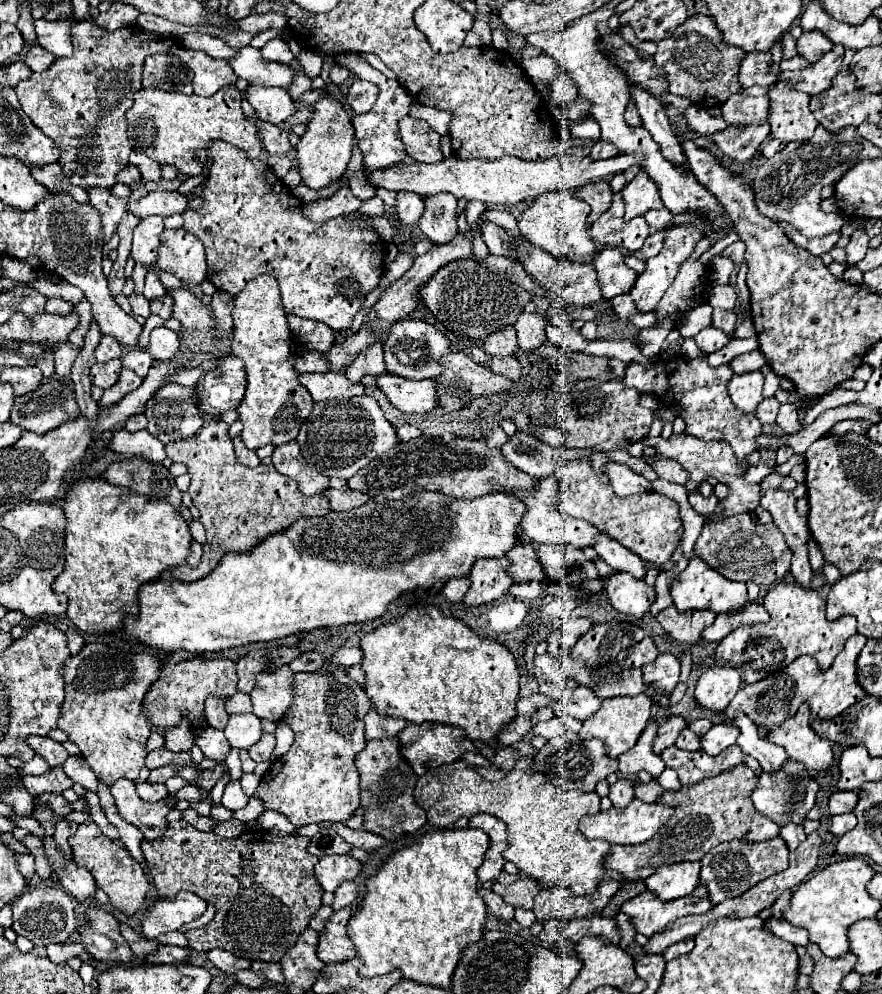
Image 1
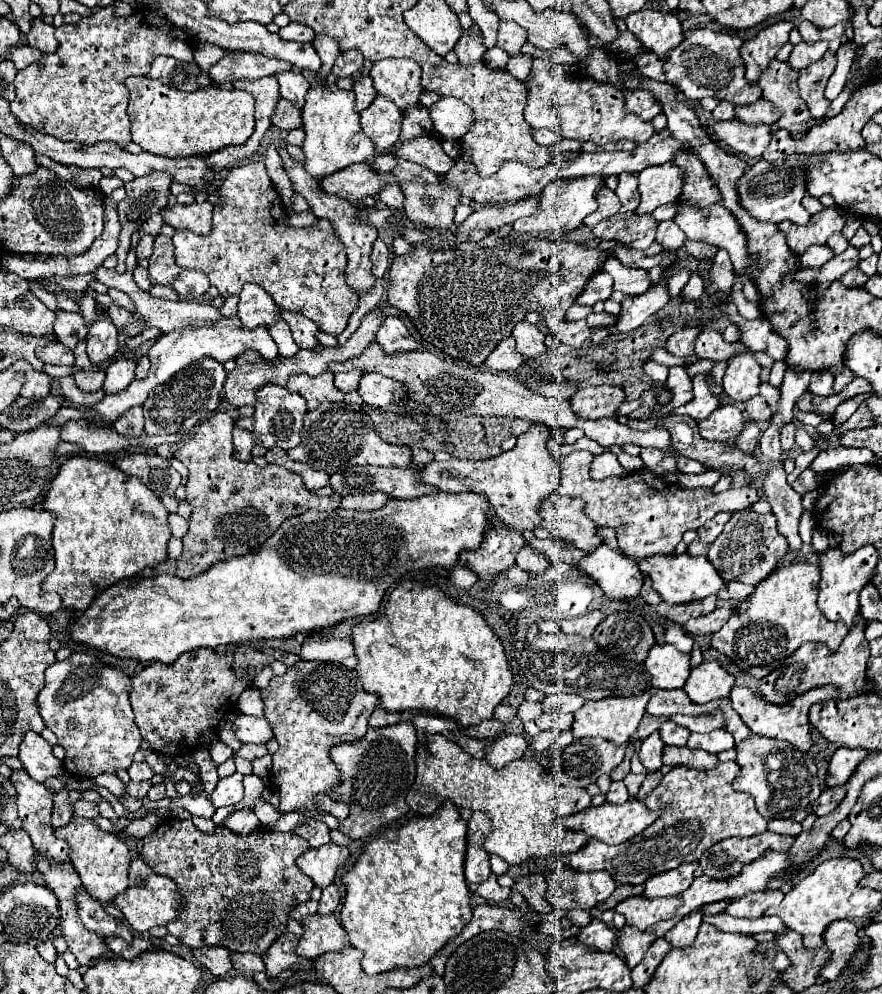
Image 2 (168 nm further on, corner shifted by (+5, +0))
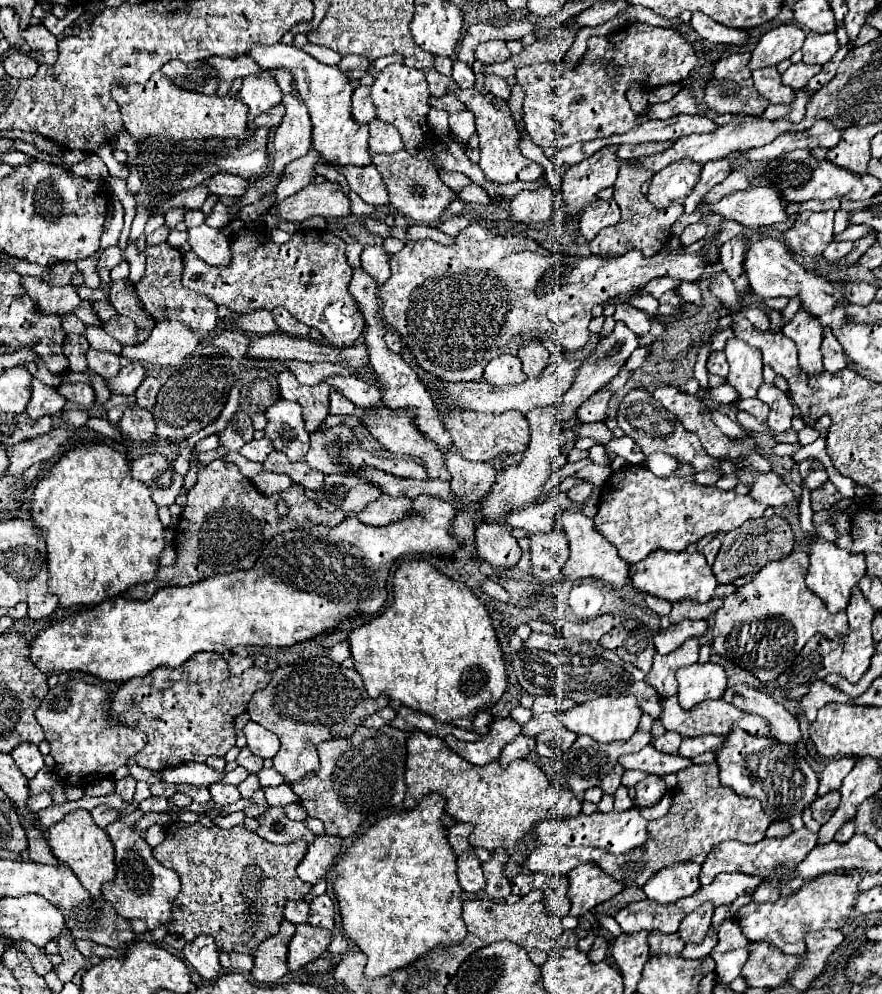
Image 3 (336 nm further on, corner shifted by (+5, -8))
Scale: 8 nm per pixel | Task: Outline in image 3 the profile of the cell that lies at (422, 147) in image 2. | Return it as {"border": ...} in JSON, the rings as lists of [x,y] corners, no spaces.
{"border":[[[439,171],[441,181],[453,191],[453,193],[461,193],[463,187],[467,187],[471,183],[469,177],[465,177],[463,173],[447,173],[447,171]]]}

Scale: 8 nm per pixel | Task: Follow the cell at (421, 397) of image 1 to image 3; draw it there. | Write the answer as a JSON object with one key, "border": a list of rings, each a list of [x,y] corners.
{"border":[[[343,375],[327,377],[323,379],[323,383],[327,383],[331,389],[335,389],[337,393],[347,397],[351,403],[355,403],[361,409],[371,409],[371,405],[377,405],[381,401],[381,391],[375,385],[369,385],[351,375],[349,377],[343,377]]]}

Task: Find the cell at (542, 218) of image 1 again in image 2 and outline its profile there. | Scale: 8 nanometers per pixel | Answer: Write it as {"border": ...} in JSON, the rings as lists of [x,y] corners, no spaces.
{"border":[[[579,177],[577,181],[553,181],[549,183],[543,193],[539,195],[539,209],[537,213],[529,215],[529,217],[521,217],[513,223],[513,229],[517,233],[551,233],[555,229],[577,229],[583,219],[593,213],[597,209],[597,199],[595,199],[595,191],[601,183],[601,177]]]}

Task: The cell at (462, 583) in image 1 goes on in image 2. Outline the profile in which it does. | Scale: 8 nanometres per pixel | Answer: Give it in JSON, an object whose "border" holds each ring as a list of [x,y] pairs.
{"border":[[[453,569],[449,583],[457,589],[469,589],[471,585],[477,583],[477,577],[473,573],[469,573],[469,569]]]}

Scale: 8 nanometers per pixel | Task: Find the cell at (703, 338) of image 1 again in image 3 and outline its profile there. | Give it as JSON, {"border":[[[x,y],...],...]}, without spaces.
{"border":[[[723,351],[709,355],[707,371],[709,371],[709,373],[715,373],[715,375],[721,375],[721,377],[727,377],[729,365],[727,365],[727,359],[725,359],[725,353],[723,353]]]}

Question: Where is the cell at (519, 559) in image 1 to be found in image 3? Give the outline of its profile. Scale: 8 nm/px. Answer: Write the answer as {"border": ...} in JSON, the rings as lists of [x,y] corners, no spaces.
{"border":[[[555,525],[549,533],[529,533],[533,575],[541,581],[555,579],[569,557],[569,541],[563,529]]]}

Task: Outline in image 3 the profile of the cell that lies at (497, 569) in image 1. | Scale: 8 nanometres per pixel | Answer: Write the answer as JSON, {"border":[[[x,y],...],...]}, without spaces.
{"border":[[[479,523],[475,529],[475,545],[479,559],[499,569],[515,567],[521,559],[521,547],[505,523]]]}

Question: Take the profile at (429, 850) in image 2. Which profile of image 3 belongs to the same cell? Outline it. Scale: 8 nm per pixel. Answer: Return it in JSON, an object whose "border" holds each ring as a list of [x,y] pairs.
{"border":[[[427,793],[415,809],[391,813],[375,821],[361,837],[353,841],[347,853],[333,865],[331,879],[337,895],[339,913],[345,935],[359,945],[367,955],[365,975],[381,977],[389,971],[401,969],[433,947],[449,947],[465,937],[465,923],[461,919],[461,887],[457,883],[457,857],[445,837],[441,815],[445,813],[445,797]]]}

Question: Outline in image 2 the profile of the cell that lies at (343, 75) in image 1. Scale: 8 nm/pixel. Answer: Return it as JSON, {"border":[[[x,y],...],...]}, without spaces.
{"border":[[[347,51],[347,53],[341,53],[335,59],[335,65],[333,65],[331,73],[335,77],[351,77],[361,67],[363,67],[363,55],[361,53],[355,53],[355,51]]]}

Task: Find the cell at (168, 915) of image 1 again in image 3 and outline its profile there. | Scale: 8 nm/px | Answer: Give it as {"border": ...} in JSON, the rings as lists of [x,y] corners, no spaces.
{"border":[[[123,821],[105,827],[115,847],[115,877],[103,885],[103,897],[115,905],[115,911],[125,919],[143,919],[149,929],[163,925],[171,915],[173,899],[181,889],[181,879],[171,869],[165,869],[153,855],[141,831],[131,829]]]}

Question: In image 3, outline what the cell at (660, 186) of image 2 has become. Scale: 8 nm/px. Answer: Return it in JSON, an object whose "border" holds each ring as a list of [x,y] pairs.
{"border":[[[695,161],[671,163],[655,173],[647,199],[657,209],[663,209],[671,203],[683,203],[687,195],[693,191],[695,183],[699,181],[699,175],[701,165],[697,165]]]}

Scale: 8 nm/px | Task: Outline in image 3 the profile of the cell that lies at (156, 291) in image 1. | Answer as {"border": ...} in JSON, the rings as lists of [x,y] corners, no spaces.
{"border":[[[127,241],[127,247],[125,247],[125,261],[131,265],[131,273],[129,273],[129,279],[133,283],[139,281],[139,277],[143,275],[145,271],[145,253],[141,253],[137,249],[137,243],[135,241]]]}

